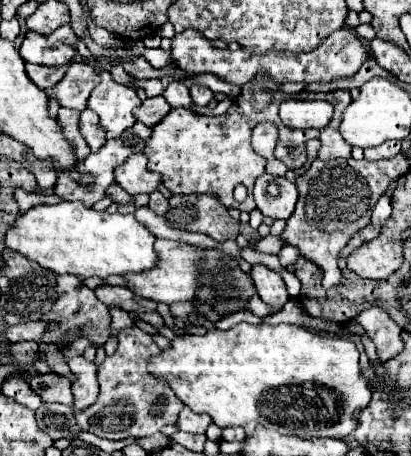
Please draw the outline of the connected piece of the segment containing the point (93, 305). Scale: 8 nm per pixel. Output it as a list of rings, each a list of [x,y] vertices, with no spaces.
[[[57,275],[57,301],[53,305],[53,311],[43,315],[45,321],[49,321],[49,331],[43,335],[43,343],[55,343],[61,333],[67,333],[69,329],[83,329],[81,335],[85,335],[87,339],[93,341],[95,347],[101,347],[105,345],[105,341],[109,339],[109,323],[111,323],[111,315],[109,315],[109,309],[107,305],[103,305],[97,297],[95,297],[95,291],[85,287],[77,277],[73,275]]]

